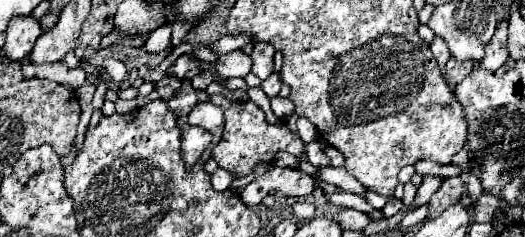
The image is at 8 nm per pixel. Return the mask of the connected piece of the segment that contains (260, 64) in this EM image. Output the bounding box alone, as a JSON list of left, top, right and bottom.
[251,42,275,80]

